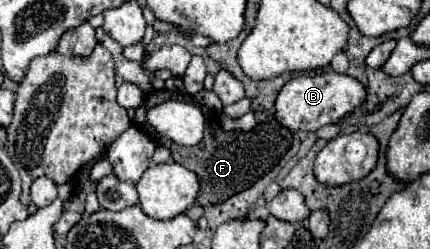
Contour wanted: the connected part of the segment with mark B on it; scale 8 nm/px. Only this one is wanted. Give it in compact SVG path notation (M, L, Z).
M325 72L325 74L299 74L297 78L289 80L277 100L275 100L275 120L295 132L295 130L307 130L307 132L317 132L319 128L339 122L347 112L351 112L353 108L357 108L365 98L365 88L361 82L357 82L355 78L347 76L347 74L337 74L337 72Z

